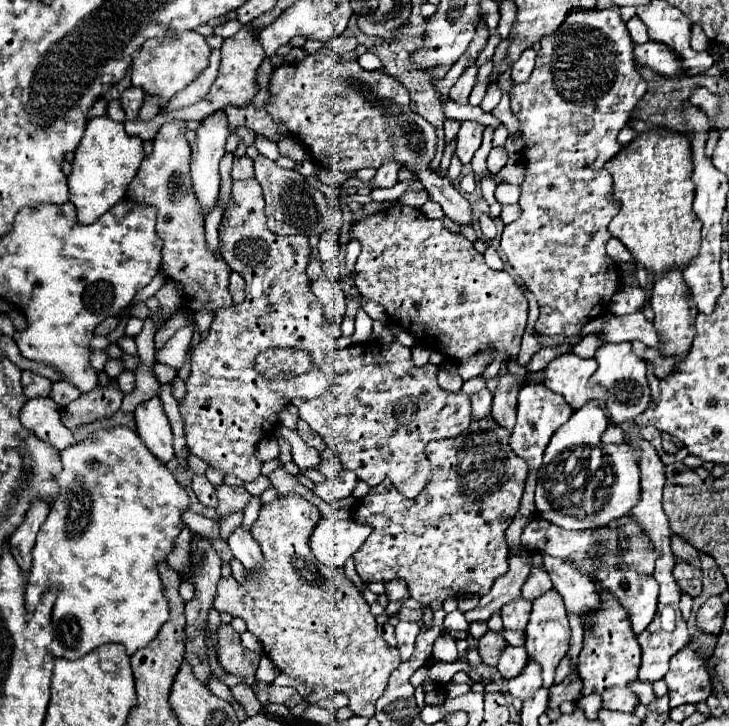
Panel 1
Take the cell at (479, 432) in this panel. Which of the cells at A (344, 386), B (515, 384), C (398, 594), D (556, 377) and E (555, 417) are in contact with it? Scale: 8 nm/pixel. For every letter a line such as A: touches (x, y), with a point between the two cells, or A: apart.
A: touches (399, 490)
B: touches (499, 424)
C: touches (404, 583)
D: apart
E: touches (515, 452)

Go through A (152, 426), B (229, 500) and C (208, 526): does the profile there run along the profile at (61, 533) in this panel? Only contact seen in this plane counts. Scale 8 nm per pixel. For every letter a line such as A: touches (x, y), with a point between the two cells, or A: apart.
A: touches (149, 449)
B: apart
C: touches (181, 517)

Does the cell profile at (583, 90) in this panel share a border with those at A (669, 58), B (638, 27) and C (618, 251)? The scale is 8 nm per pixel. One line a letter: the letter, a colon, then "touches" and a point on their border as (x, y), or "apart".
A: touches (633, 55)
B: touches (629, 33)
C: touches (608, 254)

